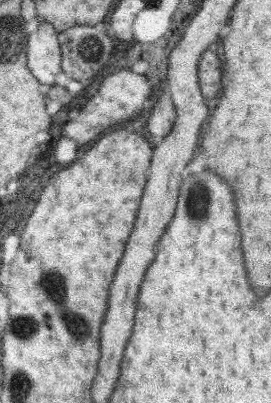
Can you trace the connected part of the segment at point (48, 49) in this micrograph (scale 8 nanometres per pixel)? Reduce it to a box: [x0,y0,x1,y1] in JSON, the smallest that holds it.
[26,22,62,85]

